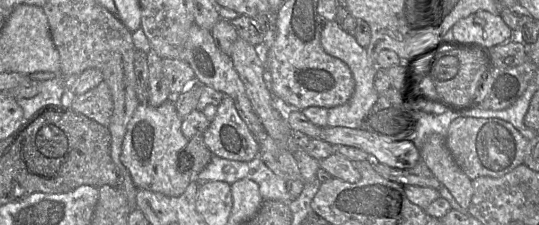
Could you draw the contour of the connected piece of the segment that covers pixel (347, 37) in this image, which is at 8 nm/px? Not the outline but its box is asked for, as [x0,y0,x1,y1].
[301,20,379,129]

